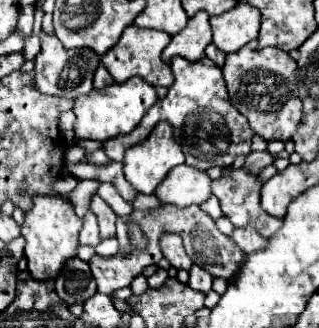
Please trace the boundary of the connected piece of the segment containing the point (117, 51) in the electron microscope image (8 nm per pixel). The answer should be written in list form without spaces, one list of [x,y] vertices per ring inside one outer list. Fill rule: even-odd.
[[[131,24],[123,30],[117,46],[113,46],[105,56],[101,56],[101,62],[109,70],[109,74],[113,76],[113,80],[117,84],[123,84],[133,76],[139,76],[145,82],[149,82],[151,86],[167,86],[169,88],[173,84],[173,74],[171,74],[171,68],[161,60],[161,52],[169,42],[171,42],[171,36],[161,30],[145,30],[145,28]]]

